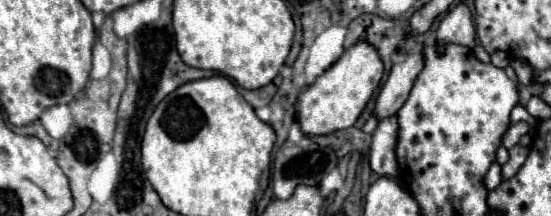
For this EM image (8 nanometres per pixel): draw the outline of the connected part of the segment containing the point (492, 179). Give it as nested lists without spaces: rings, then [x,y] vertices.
[[[493,163],[491,169],[489,169],[489,173],[485,175],[483,183],[487,185],[487,189],[495,189],[501,181],[503,181],[503,177],[501,177],[501,165],[499,163]]]

